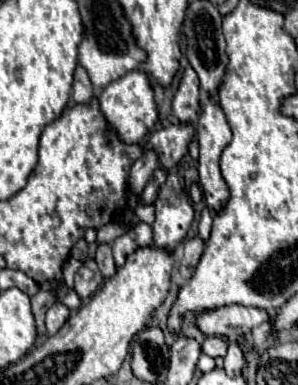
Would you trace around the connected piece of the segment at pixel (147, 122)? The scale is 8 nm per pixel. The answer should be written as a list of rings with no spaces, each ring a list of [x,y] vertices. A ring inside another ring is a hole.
[[[132,70],[130,74],[118,78],[116,82],[110,82],[110,86],[106,86],[98,96],[98,104],[108,128],[114,130],[118,140],[122,140],[124,144],[140,144],[146,138],[146,134],[154,128],[158,118],[152,86],[146,74],[142,74],[140,70]]]

